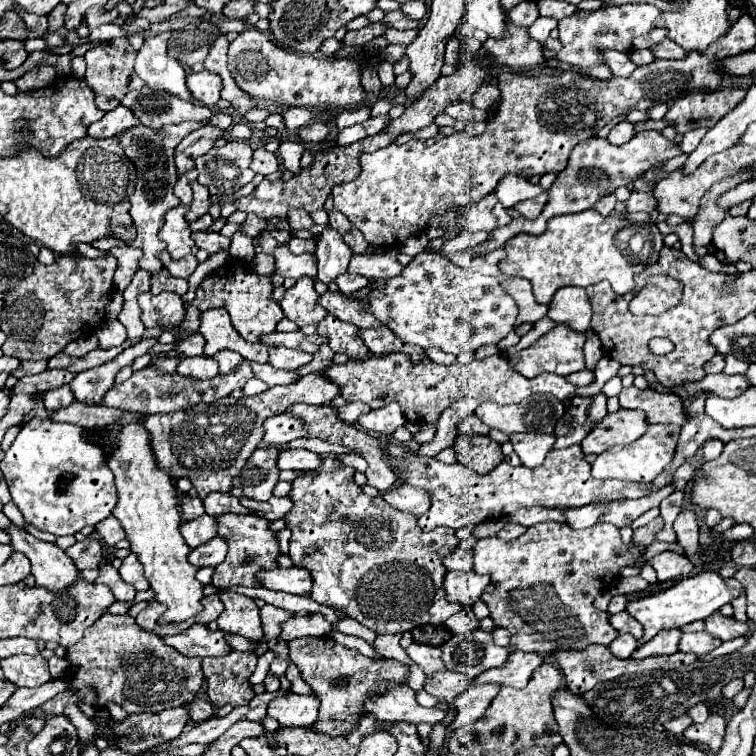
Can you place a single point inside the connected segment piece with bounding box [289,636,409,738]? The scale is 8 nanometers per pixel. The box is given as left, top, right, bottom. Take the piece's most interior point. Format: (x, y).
(343, 680)

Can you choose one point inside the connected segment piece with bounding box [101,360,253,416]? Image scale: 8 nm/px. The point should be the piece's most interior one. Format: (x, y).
(147, 391)

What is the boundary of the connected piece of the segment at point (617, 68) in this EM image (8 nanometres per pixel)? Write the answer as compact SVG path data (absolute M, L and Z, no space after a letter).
M615 50L607 52L607 66L611 68L611 72L615 76L623 76L623 78L631 76L635 72L635 68L637 68L637 64L631 62L631 58L627 54L615 52Z

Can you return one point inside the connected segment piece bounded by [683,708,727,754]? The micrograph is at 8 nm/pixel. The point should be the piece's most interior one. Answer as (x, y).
(710, 733)

